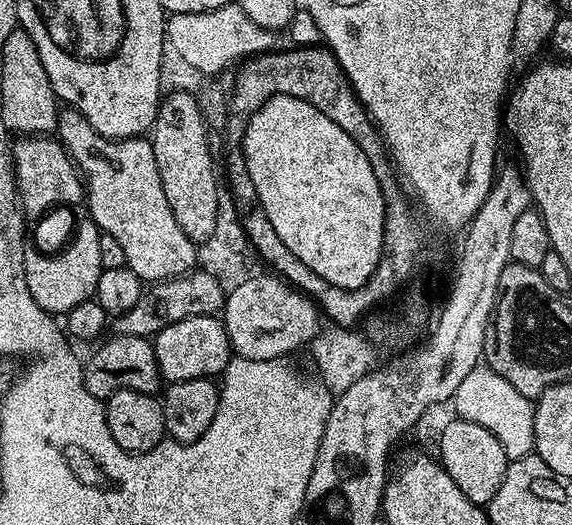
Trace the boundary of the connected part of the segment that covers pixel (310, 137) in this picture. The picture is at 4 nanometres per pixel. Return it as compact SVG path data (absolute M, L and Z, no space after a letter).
M282 94L262 102L253 111L240 147L251 184L255 184L257 201L267 212L275 236L279 236L315 276L323 276L323 280L344 290L367 284L385 250L385 201L379 180L375 180L375 168L371 168L371 160L363 156L363 148L359 148L335 120L323 116L319 108L307 104L307 100Z

